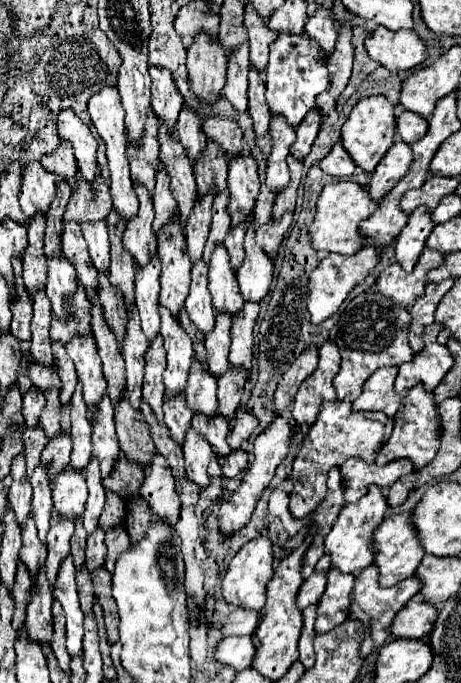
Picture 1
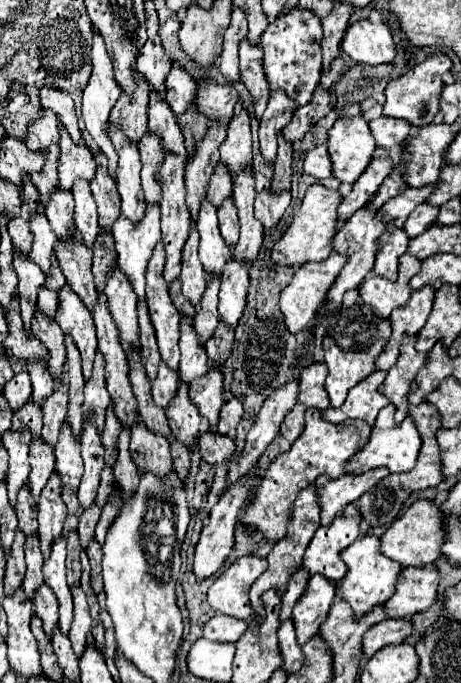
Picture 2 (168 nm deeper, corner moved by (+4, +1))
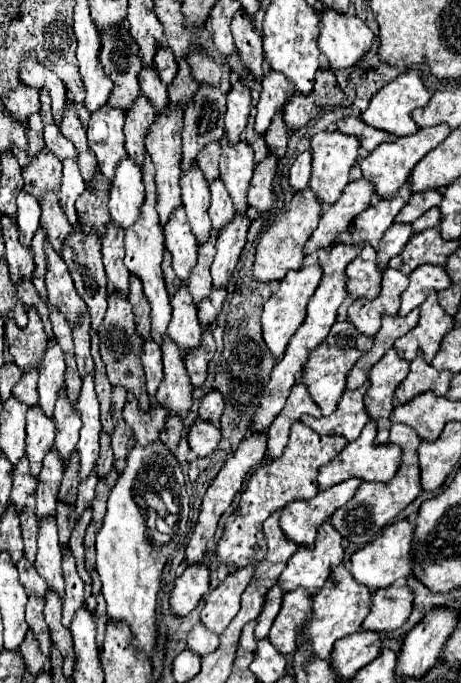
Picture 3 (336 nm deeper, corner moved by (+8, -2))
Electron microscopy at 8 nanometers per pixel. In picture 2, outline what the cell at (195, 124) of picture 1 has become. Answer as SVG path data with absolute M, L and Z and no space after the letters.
M174 62L166 78L166 102L170 104L174 116L184 114L194 104L196 92L196 82L178 66L178 62Z

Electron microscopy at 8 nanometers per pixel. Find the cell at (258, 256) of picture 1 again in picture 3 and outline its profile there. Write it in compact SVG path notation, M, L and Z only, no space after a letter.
M226 135L220 139L222 155L220 155L220 177L226 183L234 199L236 211L246 211L246 191L254 173L254 151L246 141L238 141L238 145L230 145Z

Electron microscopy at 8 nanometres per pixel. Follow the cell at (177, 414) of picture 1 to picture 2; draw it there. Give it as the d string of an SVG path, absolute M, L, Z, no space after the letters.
M162 362L158 368L158 376L152 382L152 398L154 398L156 406L166 410L166 406L176 396L176 390L178 390L178 374Z

